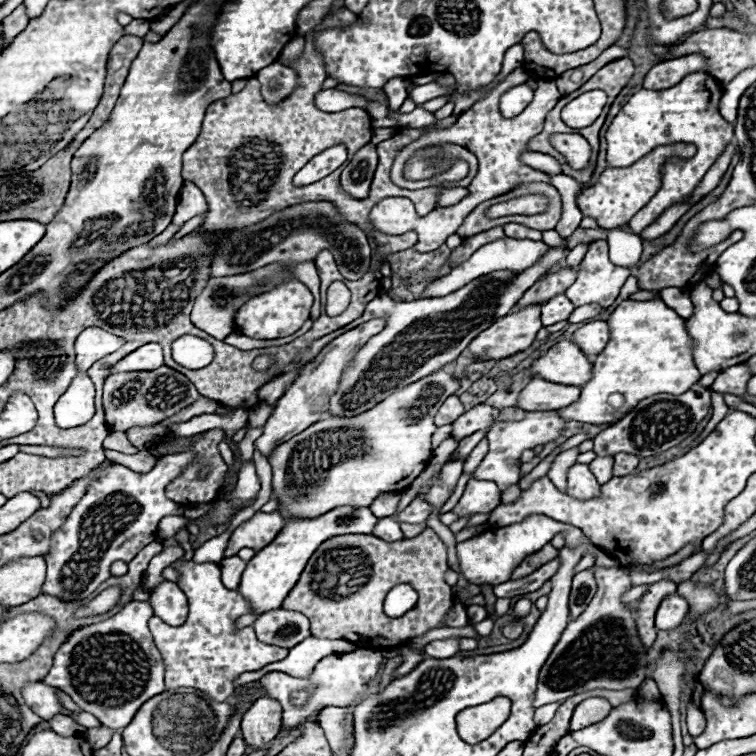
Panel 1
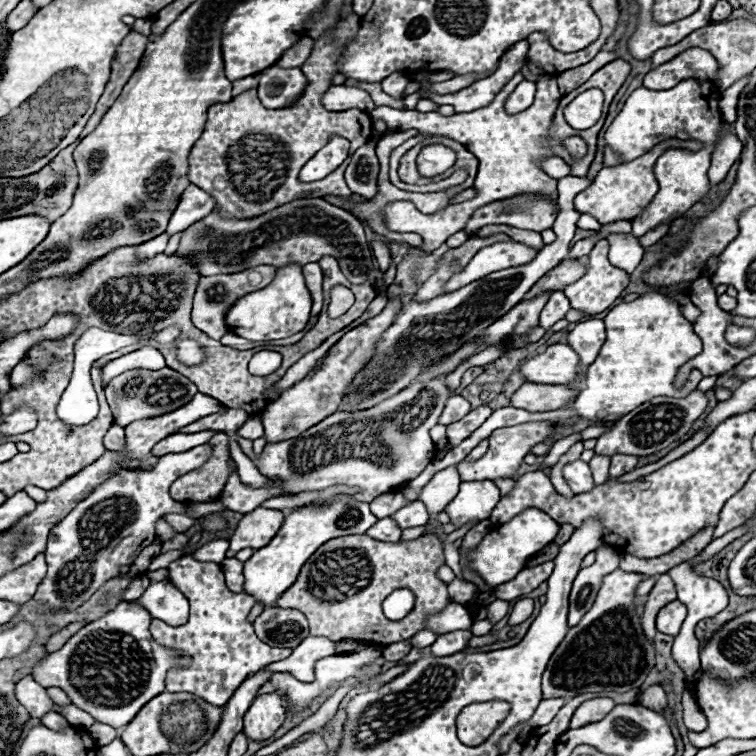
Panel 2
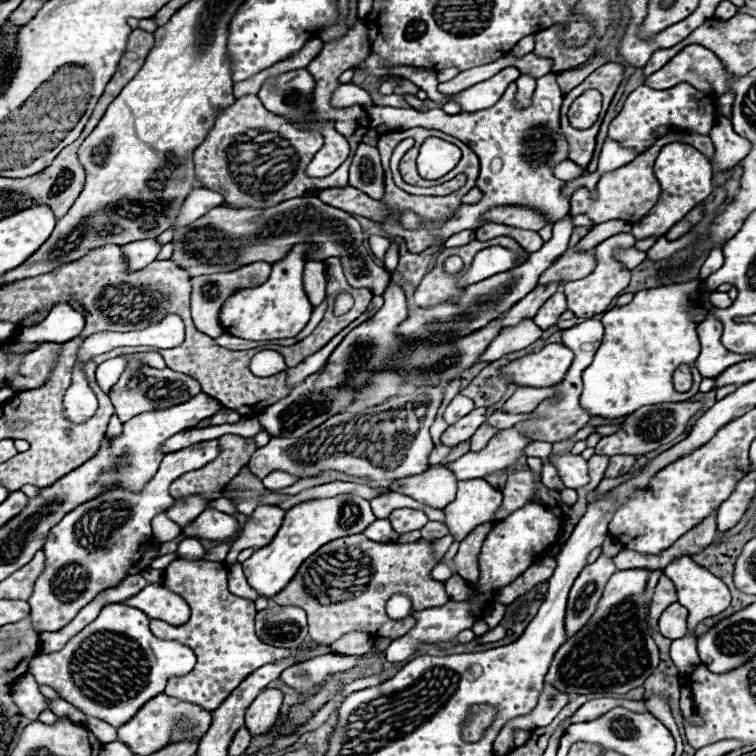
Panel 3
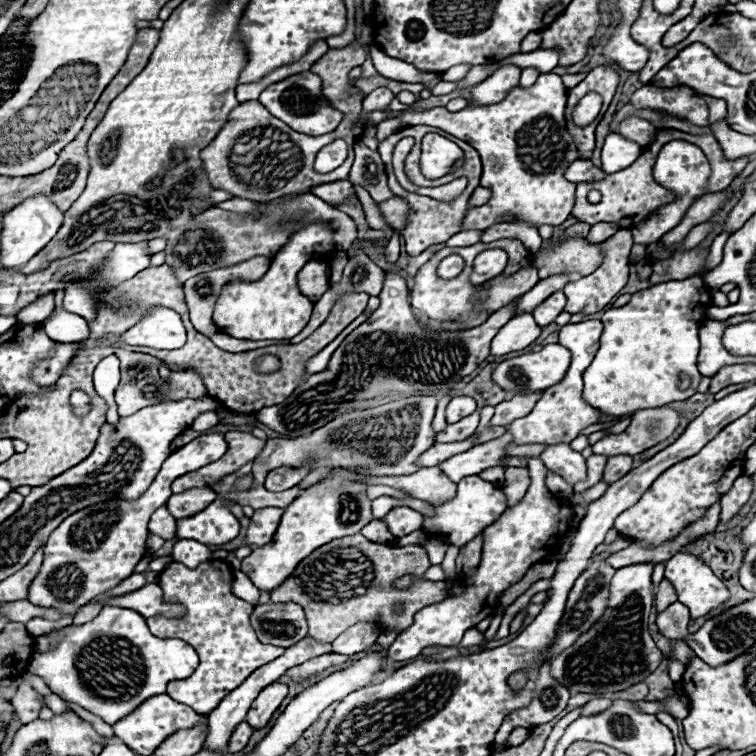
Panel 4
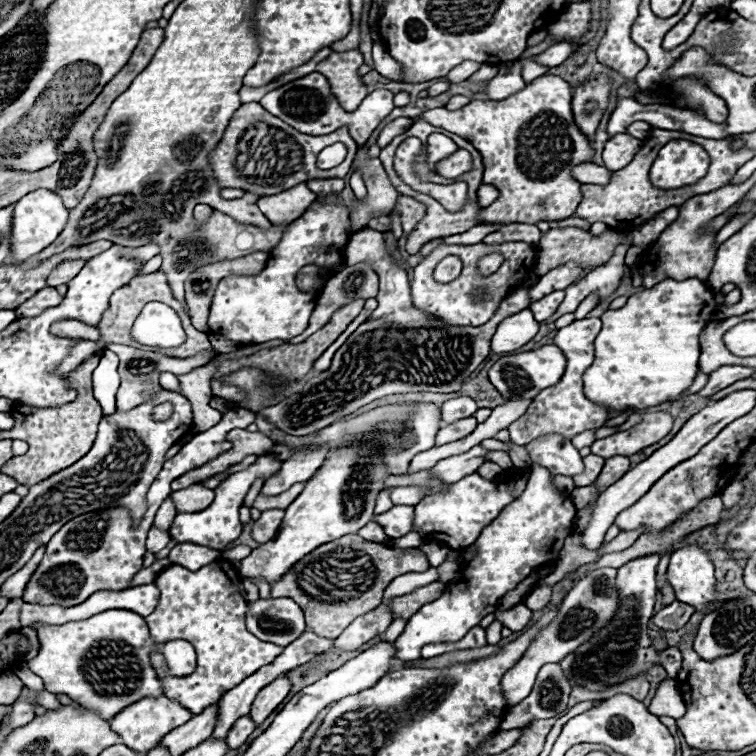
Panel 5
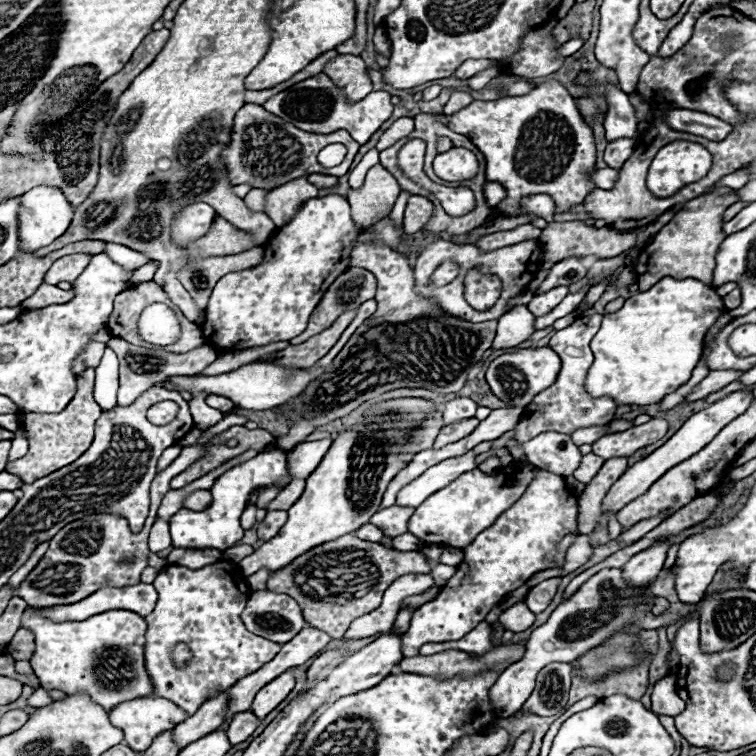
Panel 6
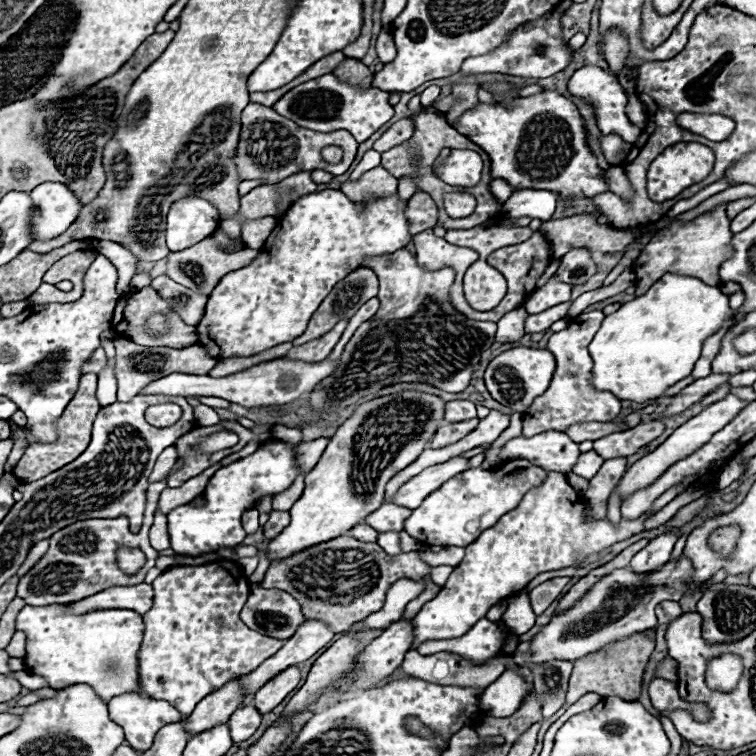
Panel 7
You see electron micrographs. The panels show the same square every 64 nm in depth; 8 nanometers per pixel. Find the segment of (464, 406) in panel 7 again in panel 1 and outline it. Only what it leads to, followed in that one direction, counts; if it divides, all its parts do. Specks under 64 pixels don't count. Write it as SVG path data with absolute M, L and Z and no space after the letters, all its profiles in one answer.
M448 396L448 400L444 400L444 404L438 408L438 414L434 418L436 426L444 426L444 424L452 424L458 416L464 414L464 406L456 396Z

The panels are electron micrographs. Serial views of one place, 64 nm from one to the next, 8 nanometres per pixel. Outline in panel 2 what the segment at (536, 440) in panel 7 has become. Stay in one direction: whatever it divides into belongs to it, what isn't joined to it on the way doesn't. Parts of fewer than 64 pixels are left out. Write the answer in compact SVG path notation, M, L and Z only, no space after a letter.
M574 460L564 466L564 480L572 488L574 494L586 494L594 488L594 480L590 474L590 468L582 460Z

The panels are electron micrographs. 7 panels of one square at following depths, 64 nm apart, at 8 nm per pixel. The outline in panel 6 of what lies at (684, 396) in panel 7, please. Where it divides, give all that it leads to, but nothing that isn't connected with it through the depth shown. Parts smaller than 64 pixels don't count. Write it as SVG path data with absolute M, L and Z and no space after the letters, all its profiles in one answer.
M712 370L694 390L692 394L686 396L684 402L692 402L692 400L702 400L712 392L722 390L724 386L728 386L730 382L734 382L736 378L740 378L744 372L742 370Z

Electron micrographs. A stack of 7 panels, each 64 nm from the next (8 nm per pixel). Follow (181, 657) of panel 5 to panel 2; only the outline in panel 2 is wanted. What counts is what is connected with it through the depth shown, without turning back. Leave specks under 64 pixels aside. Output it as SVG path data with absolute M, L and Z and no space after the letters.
M120 602L100 620L80 628L58 652L36 664L34 680L44 688L62 688L80 710L86 710L98 722L116 730L124 728L148 700L164 692L166 672L176 664L184 666L188 662L154 642L148 632L150 620L150 612L140 604Z

